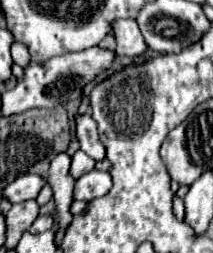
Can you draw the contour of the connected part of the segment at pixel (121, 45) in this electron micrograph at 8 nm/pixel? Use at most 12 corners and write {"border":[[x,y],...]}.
{"border":[[134,19],[112,25],[116,53],[140,57],[148,45]]}

